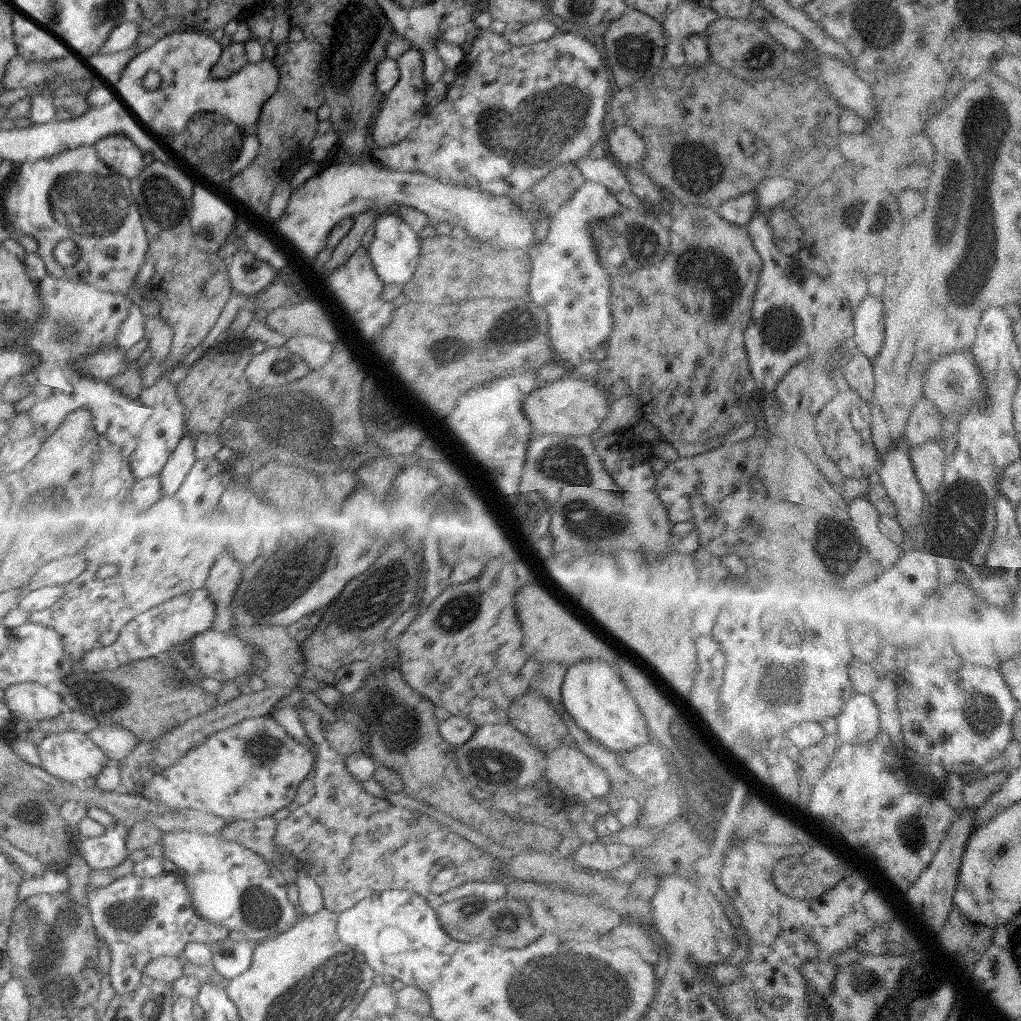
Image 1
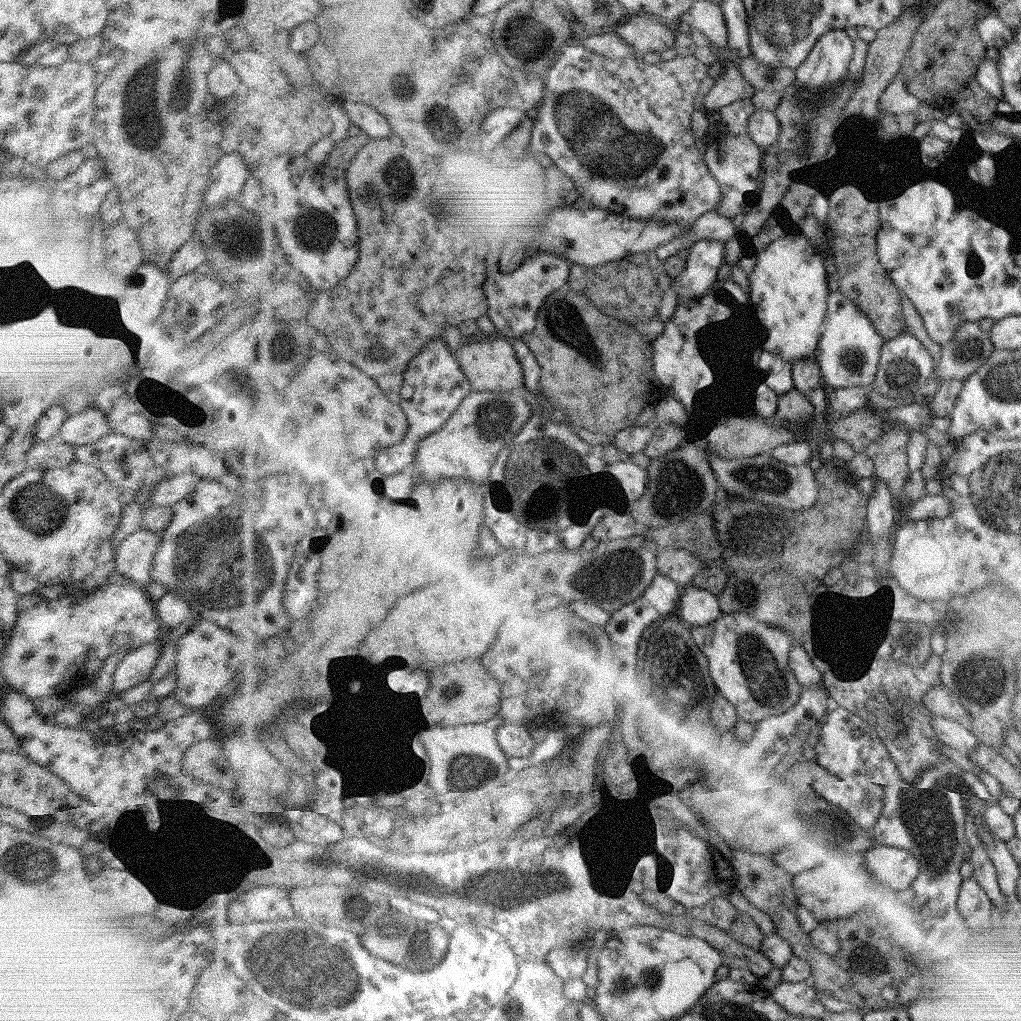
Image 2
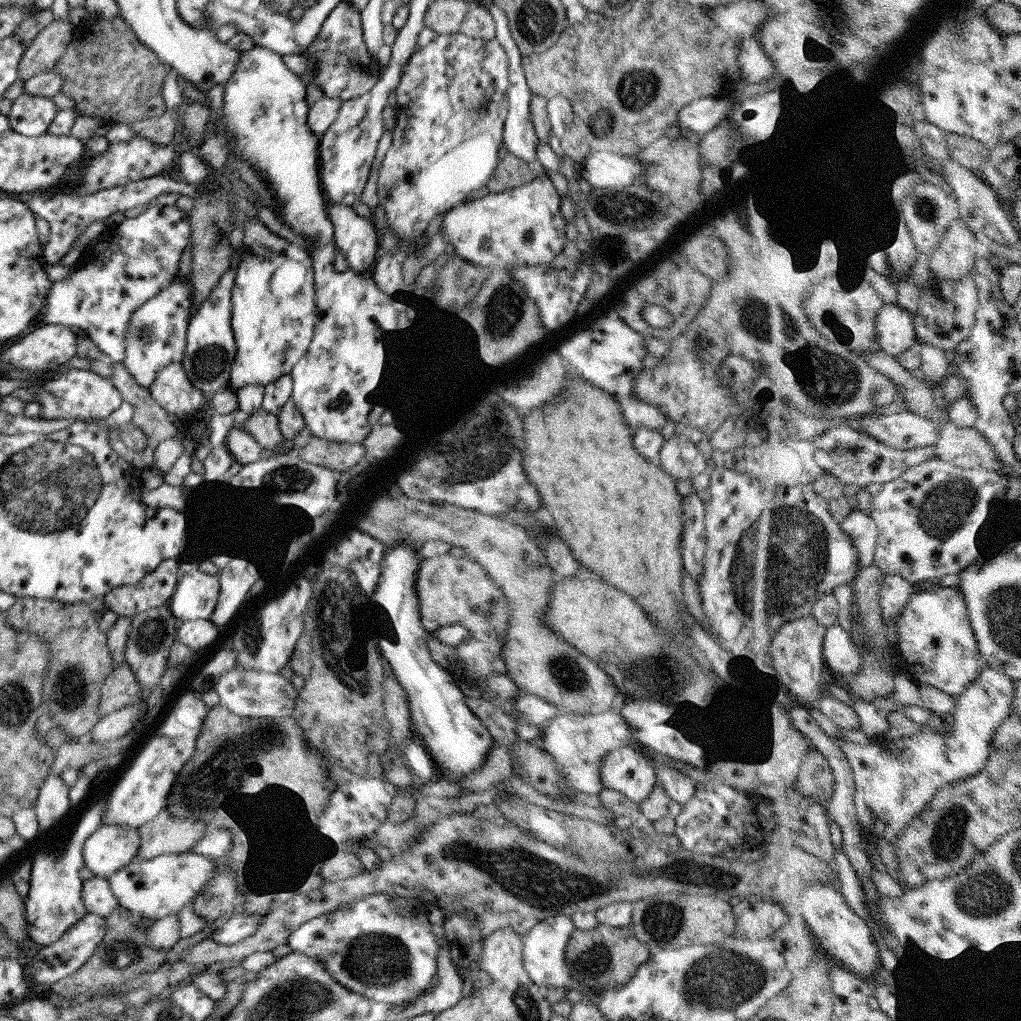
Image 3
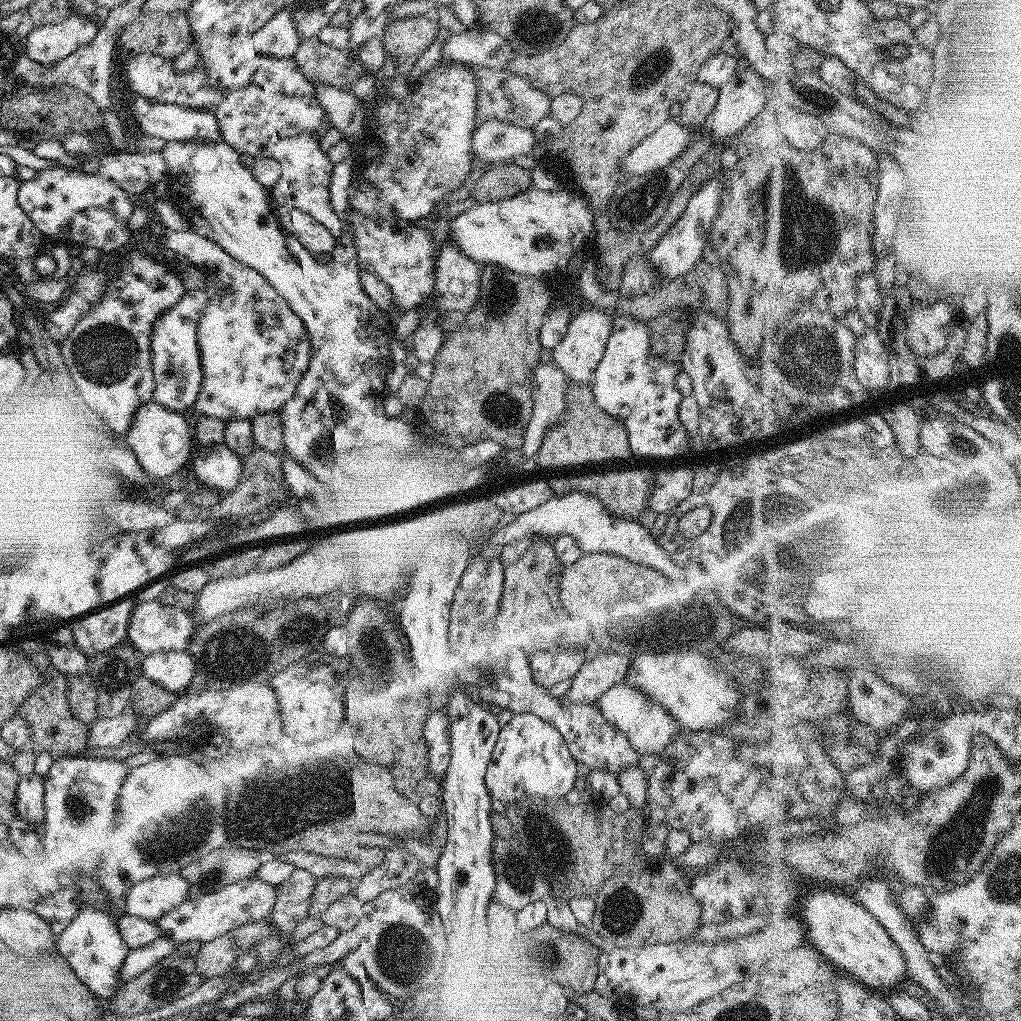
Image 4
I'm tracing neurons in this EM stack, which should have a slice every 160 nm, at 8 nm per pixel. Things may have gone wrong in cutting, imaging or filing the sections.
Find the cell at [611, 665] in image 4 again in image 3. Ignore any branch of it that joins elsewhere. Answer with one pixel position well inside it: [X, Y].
[574, 748]

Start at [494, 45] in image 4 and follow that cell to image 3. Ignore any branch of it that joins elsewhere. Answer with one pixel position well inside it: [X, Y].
[479, 23]

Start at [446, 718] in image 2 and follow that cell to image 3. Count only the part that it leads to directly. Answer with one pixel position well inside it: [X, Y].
[546, 666]

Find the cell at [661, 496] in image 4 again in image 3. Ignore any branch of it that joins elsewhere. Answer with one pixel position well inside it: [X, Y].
[693, 552]

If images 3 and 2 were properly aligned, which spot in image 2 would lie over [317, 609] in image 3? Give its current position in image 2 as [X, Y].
[685, 666]

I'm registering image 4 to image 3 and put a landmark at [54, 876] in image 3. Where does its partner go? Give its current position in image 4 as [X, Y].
[85, 918]

